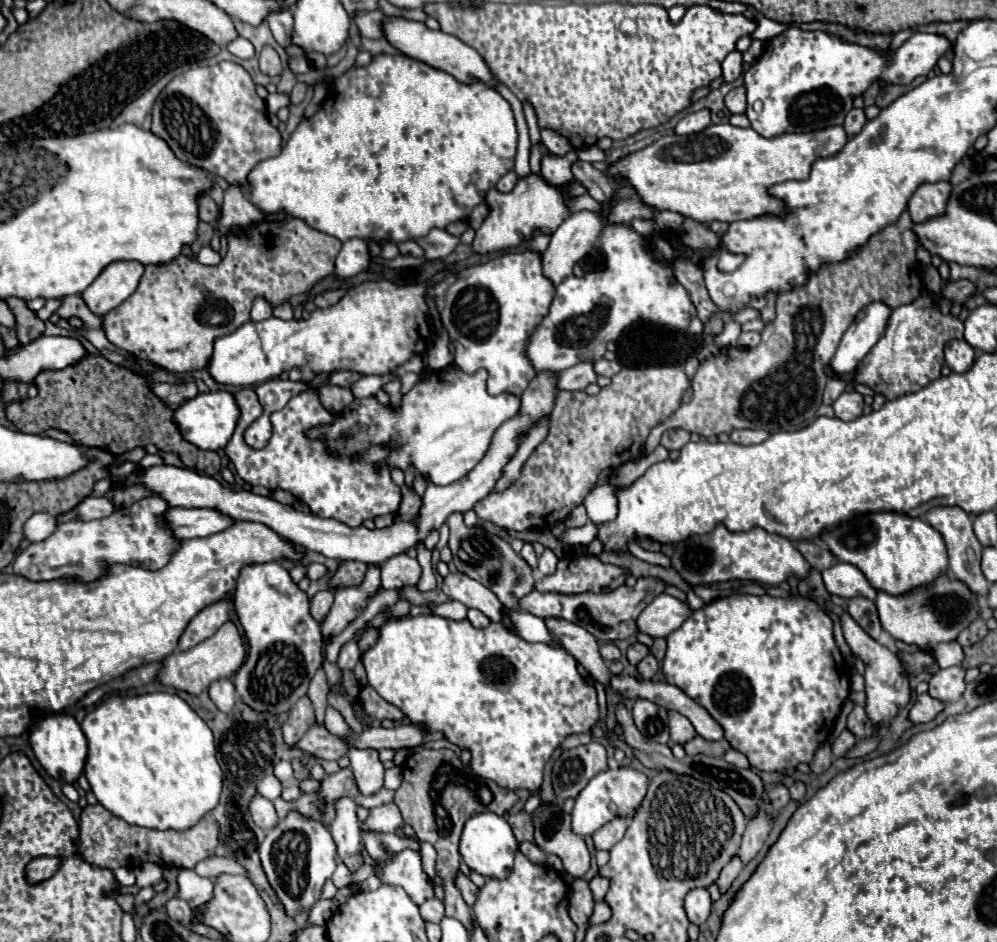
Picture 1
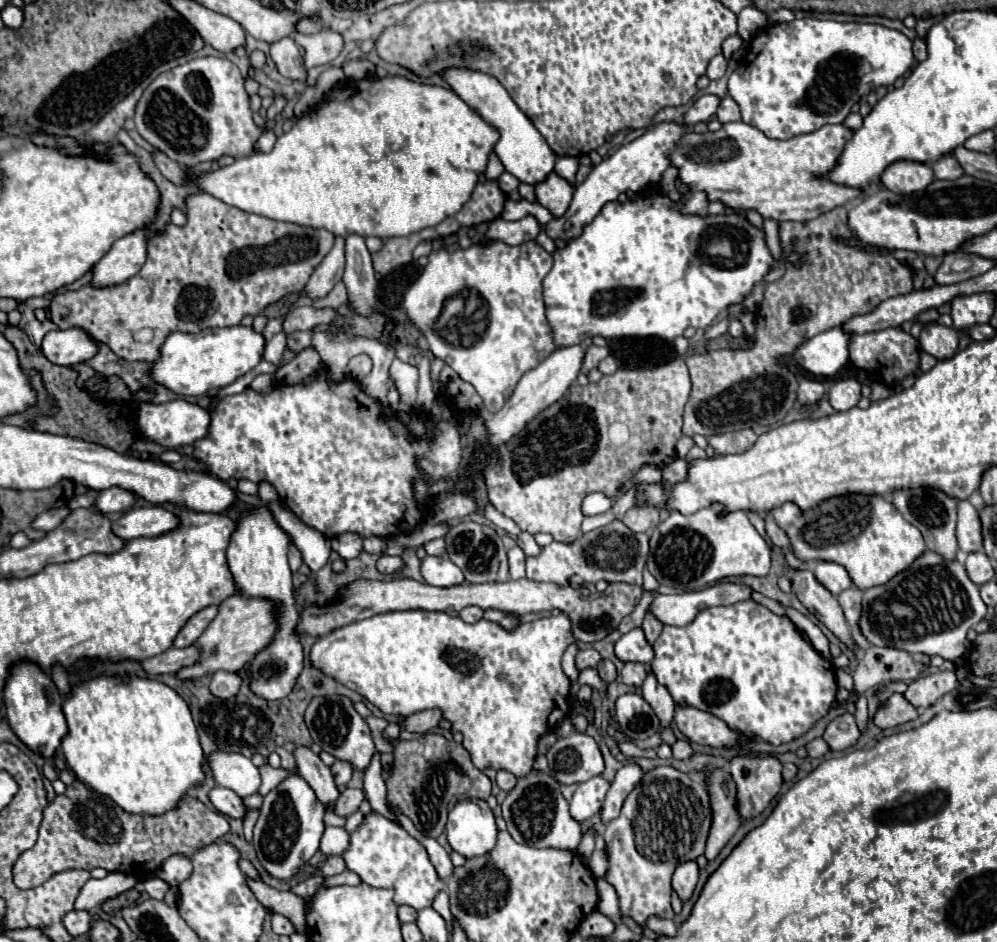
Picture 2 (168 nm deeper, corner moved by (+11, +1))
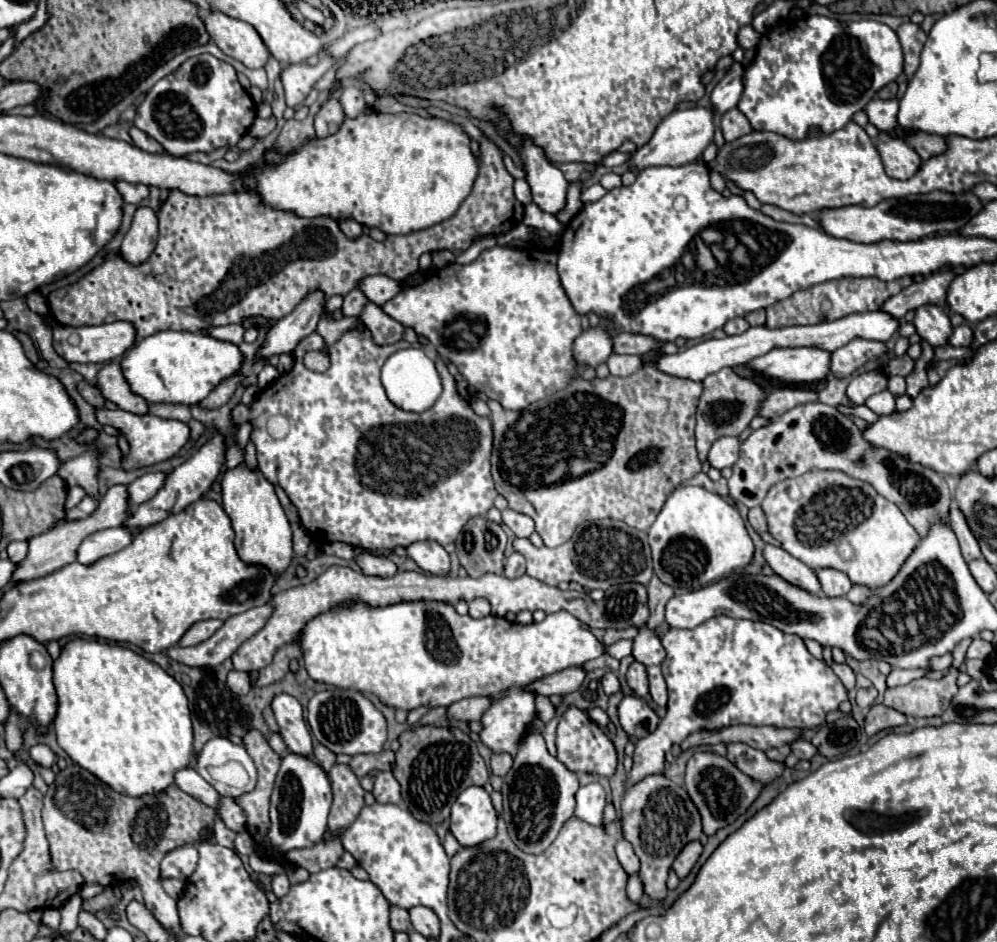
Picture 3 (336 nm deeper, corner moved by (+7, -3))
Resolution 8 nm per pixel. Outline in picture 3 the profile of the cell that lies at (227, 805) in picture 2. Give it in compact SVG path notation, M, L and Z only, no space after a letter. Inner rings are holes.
M191 768L179 770L179 772L175 774L175 784L177 784L183 792L191 794L195 800L201 800L203 804L207 804L207 806L211 806L211 808L217 808L217 804L219 804L219 794L217 794L217 790L215 790L211 784L207 784L195 770L191 770Z

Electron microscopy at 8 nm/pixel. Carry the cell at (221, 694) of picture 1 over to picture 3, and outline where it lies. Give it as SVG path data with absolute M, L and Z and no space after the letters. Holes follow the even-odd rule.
M231 670L231 672L229 672L227 684L229 684L229 688L231 688L233 692L237 692L237 694L241 694L241 696L247 694L249 688L251 688L251 682L249 682L247 672L239 672L239 670Z

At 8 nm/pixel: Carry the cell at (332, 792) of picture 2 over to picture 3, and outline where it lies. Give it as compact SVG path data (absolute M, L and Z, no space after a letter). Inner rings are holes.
M277 694L271 702L271 710L277 718L279 732L291 752L301 752L303 756L313 756L311 734L303 720L303 710L297 698L291 694Z

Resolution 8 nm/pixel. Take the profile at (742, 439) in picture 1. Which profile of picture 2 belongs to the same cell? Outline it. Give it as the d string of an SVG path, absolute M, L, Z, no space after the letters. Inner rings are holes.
M747 428L739 432L711 436L709 444L715 448L717 454L737 454L737 452L745 452L745 448L751 448L755 440L757 440L757 434Z

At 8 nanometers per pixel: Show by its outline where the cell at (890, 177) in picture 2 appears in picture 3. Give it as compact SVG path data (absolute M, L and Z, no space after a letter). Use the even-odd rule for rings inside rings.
M889 132L879 134L877 150L881 154L885 172L899 180L911 178L921 164L917 152L913 152L913 148L905 140L901 140L899 136L891 136Z

